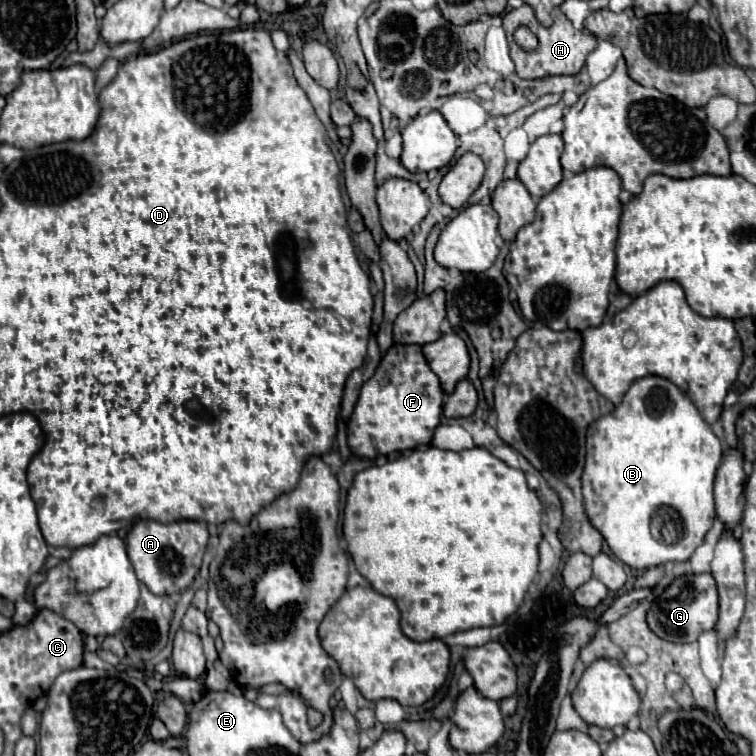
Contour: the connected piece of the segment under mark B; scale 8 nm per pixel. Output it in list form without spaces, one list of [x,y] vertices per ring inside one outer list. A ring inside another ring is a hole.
[[[648,375],[630,385],[614,411],[592,423],[586,433],[586,467],[582,475],[584,511],[602,533],[610,551],[632,569],[668,561],[686,561],[714,523],[714,477],[722,461],[722,443],[700,417],[694,403],[674,383]]]

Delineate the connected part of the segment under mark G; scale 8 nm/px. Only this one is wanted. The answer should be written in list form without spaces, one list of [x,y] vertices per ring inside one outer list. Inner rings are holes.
[[[710,573],[676,577],[654,601],[646,615],[648,627],[662,639],[672,643],[692,643],[700,633],[710,631],[718,621],[718,591]]]

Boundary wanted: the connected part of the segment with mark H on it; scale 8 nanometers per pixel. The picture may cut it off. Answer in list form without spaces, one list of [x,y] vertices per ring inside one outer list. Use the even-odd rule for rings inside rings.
[[[522,5],[520,9],[510,9],[508,13],[502,15],[504,19],[504,31],[508,35],[508,45],[510,45],[510,55],[512,55],[512,61],[516,65],[516,73],[518,77],[522,79],[540,79],[540,77],[548,77],[548,75],[576,75],[588,53],[596,47],[596,37],[586,33],[586,31],[578,31],[572,27],[572,23],[564,17],[564,13],[560,9],[556,9],[552,13],[552,27],[544,27],[538,23],[532,7],[528,5]],[[520,25],[526,25],[540,41],[540,45],[534,49],[534,51],[524,51],[522,47],[516,45],[514,41],[514,31],[520,27]]]

